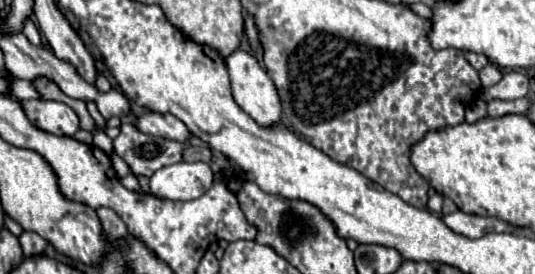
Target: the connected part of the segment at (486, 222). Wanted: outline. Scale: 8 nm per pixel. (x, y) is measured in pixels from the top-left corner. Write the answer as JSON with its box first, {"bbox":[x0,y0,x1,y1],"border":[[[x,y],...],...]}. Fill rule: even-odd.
{"bbox":[442,211,514,239],"border":[[[462,211],[442,215],[442,221],[446,227],[456,231],[458,235],[464,235],[468,239],[478,239],[480,235],[488,233],[504,233],[504,231],[514,231],[508,223],[492,217],[480,217],[480,215],[468,215]]]}

